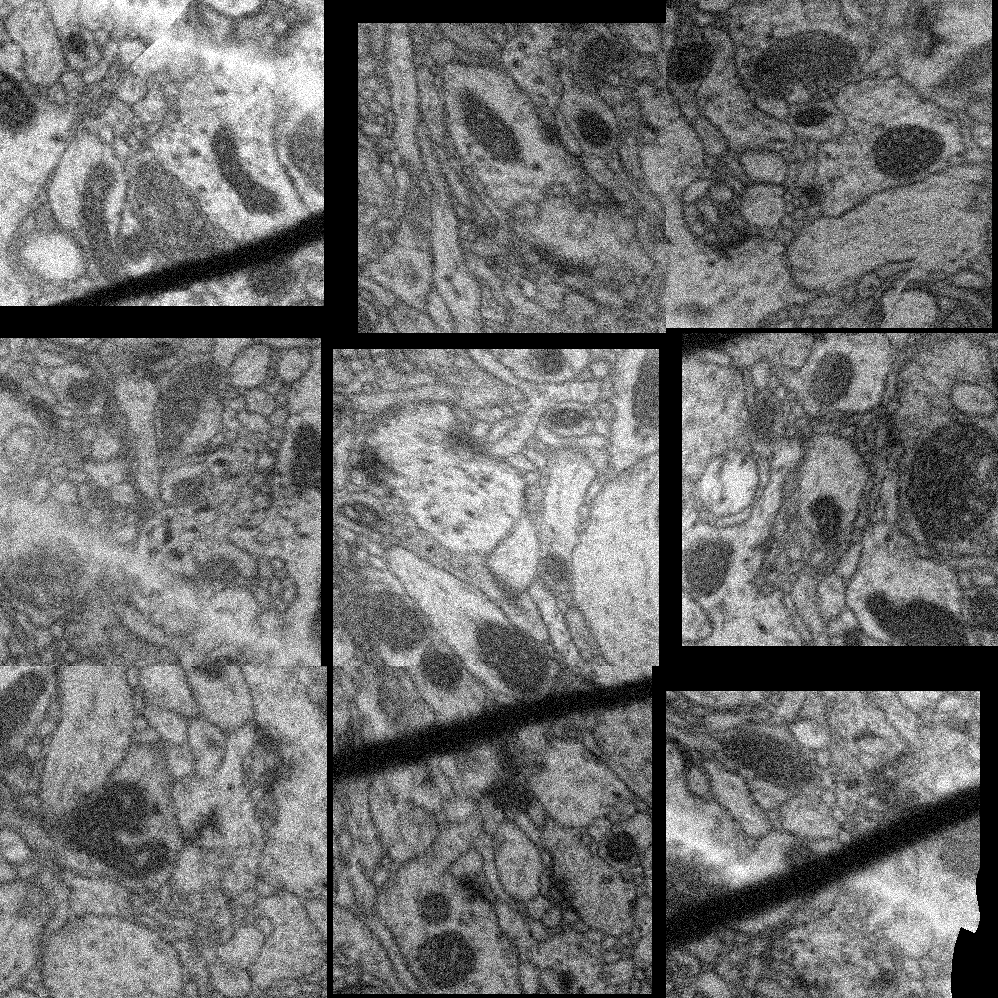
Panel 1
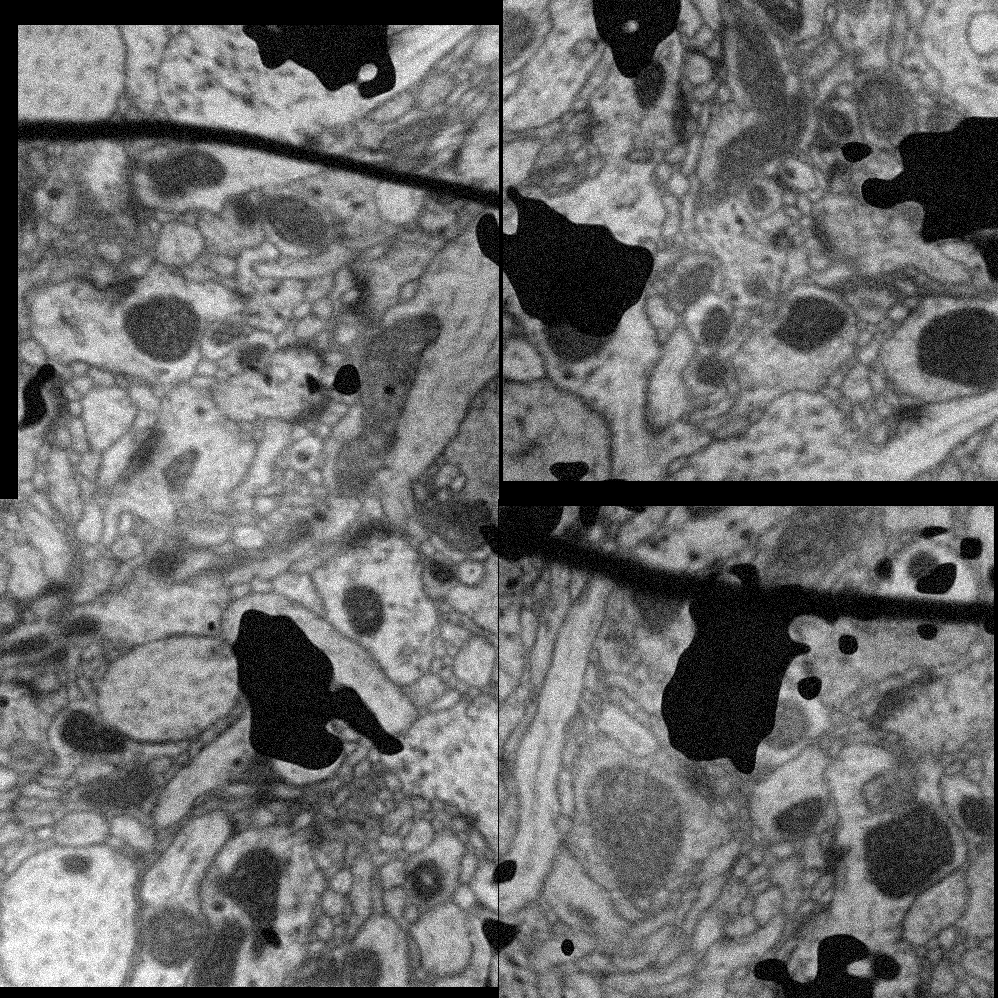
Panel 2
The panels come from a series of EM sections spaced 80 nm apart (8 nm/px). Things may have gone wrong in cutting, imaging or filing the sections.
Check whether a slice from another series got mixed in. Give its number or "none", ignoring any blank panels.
none

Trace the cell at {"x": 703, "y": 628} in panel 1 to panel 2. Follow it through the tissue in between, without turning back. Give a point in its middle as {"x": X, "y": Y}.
{"x": 944, "y": 905}

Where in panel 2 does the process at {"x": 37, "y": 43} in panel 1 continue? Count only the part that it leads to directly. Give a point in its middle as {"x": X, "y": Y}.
{"x": 445, "y": 941}

